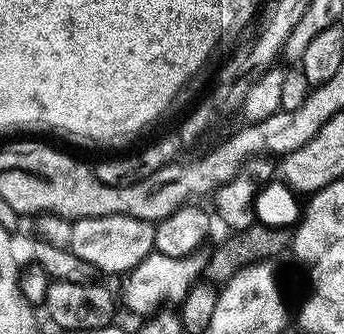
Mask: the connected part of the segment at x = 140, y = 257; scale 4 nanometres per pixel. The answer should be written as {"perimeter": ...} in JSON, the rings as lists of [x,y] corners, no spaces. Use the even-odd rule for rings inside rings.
{"perimeter":[[[93,216],[71,222],[73,236],[70,249],[81,260],[93,264],[102,274],[126,275],[140,266],[155,250],[155,223],[137,220],[133,216]]]}

